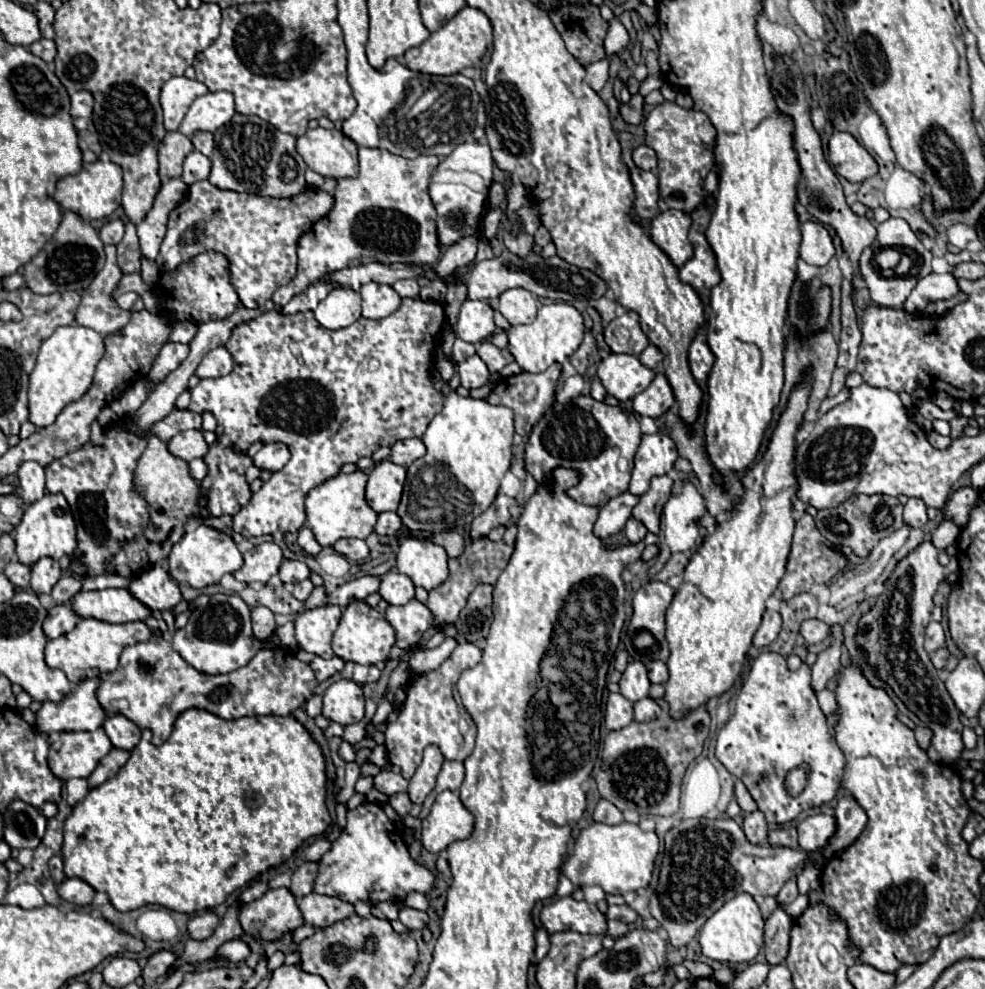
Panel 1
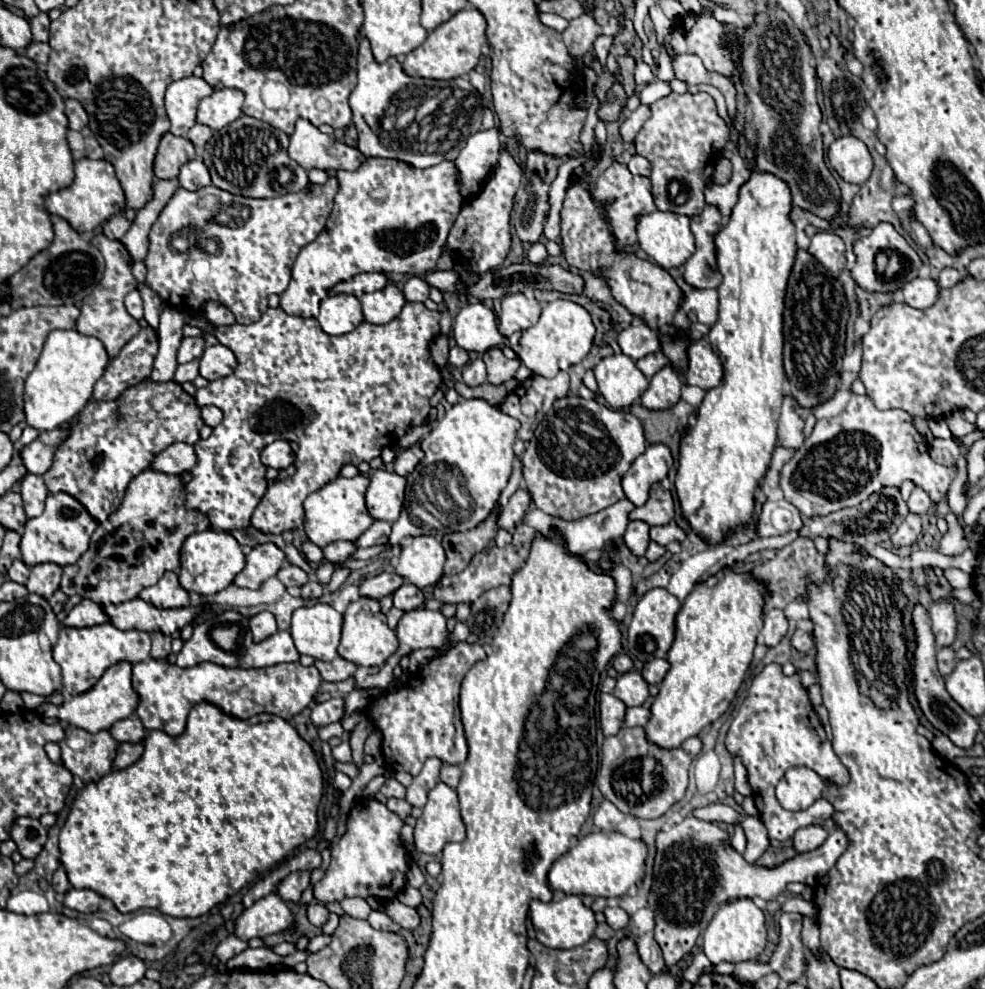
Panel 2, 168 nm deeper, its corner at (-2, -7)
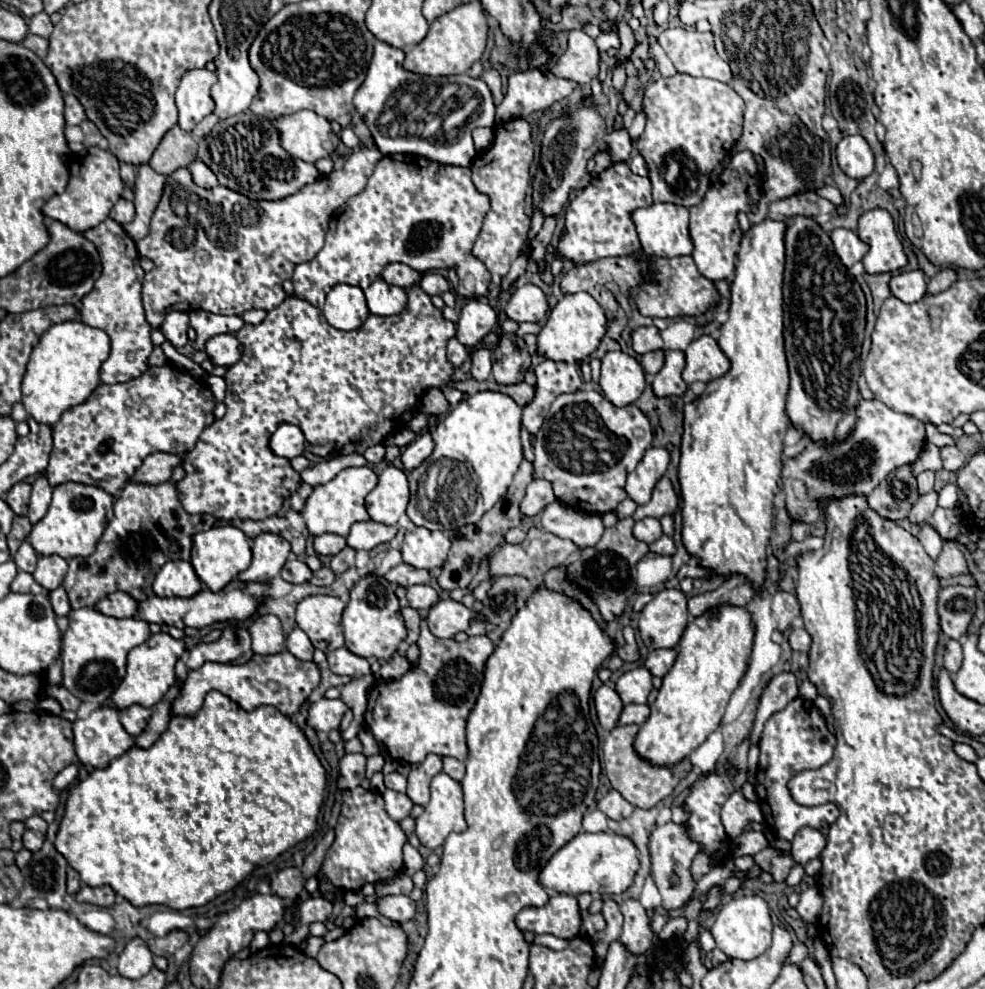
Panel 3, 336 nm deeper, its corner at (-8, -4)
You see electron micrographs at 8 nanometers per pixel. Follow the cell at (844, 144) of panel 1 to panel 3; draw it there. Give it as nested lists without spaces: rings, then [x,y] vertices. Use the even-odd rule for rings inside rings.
[[[861,135],[843,137],[835,149],[835,157],[847,177],[861,181],[873,171],[873,153]]]

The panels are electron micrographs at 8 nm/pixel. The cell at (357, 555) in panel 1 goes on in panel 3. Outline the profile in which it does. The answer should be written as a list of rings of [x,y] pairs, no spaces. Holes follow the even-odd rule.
[[[325,533],[313,539],[313,547],[317,555],[337,555],[345,547],[345,537]]]

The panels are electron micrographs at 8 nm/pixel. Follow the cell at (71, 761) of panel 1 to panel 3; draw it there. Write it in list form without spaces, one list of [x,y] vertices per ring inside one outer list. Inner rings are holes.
[[[109,705],[95,709],[87,719],[77,719],[73,723],[73,733],[77,757],[87,769],[107,767],[135,743],[119,723],[119,711]]]

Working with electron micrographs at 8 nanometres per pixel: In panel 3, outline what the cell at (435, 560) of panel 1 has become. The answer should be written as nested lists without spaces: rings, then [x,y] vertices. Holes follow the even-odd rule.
[[[415,527],[405,533],[405,541],[401,545],[403,561],[417,569],[435,569],[443,567],[449,553],[449,539],[443,531],[429,531],[425,527]]]

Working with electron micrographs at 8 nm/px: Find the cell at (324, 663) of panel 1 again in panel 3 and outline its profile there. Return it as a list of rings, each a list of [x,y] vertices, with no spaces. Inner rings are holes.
[[[341,647],[339,651],[331,651],[327,653],[327,661],[329,661],[329,669],[337,675],[349,675],[349,677],[361,677],[371,673],[369,669],[369,661],[365,657],[359,657],[351,651],[347,651],[347,647]]]

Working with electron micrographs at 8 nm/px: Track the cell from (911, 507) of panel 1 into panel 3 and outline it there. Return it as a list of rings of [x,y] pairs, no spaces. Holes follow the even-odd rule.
[[[923,471],[917,475],[917,483],[919,483],[919,493],[929,493],[933,489],[933,481],[935,481],[935,471]]]

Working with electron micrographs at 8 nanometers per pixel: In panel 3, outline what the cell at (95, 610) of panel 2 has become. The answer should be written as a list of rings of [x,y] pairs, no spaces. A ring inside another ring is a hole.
[[[115,591],[107,595],[103,601],[95,605],[101,613],[111,617],[135,617],[137,615],[137,601],[131,599],[125,591]]]

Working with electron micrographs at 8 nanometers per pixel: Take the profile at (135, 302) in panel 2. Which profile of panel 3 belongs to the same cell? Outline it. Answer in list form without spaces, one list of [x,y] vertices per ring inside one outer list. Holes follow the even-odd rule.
[[[363,147],[355,151],[341,169],[331,171],[331,175],[321,177],[317,183],[307,185],[299,193],[281,201],[251,201],[245,195],[221,185],[203,189],[193,183],[187,167],[173,171],[151,217],[151,231],[139,241],[139,255],[149,257],[155,265],[149,273],[145,273],[143,281],[143,305],[149,325],[159,329],[165,315],[171,311],[203,309],[219,315],[243,315],[249,309],[271,311],[271,307],[279,307],[279,303],[289,297],[283,289],[283,281],[293,277],[293,269],[299,263],[311,261],[319,253],[333,211],[349,197],[363,191],[375,163],[379,163],[381,157],[383,153],[377,147]]]

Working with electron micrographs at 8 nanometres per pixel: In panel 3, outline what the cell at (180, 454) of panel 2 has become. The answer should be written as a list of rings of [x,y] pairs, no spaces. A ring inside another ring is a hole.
[[[153,453],[149,455],[139,469],[135,469],[135,475],[131,481],[145,483],[145,485],[161,485],[171,481],[171,471],[175,465],[181,465],[181,459],[177,455],[169,453]]]

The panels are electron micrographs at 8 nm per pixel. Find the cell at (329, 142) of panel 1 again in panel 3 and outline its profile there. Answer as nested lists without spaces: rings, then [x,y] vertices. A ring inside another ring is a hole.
[[[297,111],[273,119],[271,123],[279,131],[281,147],[289,155],[307,163],[329,157],[339,145],[339,139],[331,131],[329,121],[315,111]]]

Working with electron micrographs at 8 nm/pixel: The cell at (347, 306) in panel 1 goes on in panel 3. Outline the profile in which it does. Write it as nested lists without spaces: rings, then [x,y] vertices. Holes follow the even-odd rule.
[[[339,283],[339,287],[333,287],[327,293],[323,315],[335,329],[351,331],[359,329],[371,311],[367,309],[365,295],[359,287],[347,287],[347,283]]]

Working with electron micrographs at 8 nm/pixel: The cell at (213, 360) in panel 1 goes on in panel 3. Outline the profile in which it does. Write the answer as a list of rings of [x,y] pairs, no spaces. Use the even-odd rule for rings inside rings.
[[[215,335],[205,343],[205,353],[213,361],[213,365],[231,367],[241,359],[241,343],[235,335]]]

